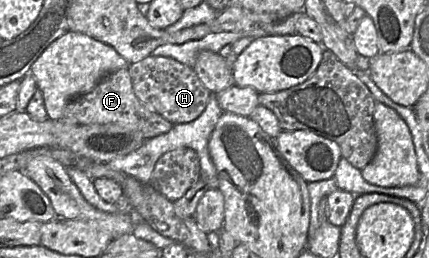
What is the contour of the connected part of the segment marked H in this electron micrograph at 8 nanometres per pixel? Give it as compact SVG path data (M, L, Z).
M148 56L129 65L136 97L173 125L197 119L207 106L211 93L199 80L193 68L163 56Z

